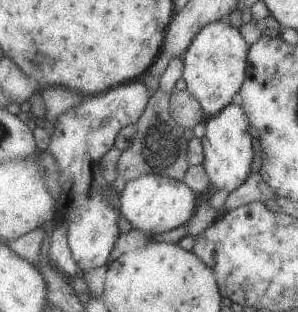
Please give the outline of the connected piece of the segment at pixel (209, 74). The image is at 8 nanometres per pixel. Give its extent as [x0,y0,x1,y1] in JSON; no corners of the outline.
[180,18,248,115]

